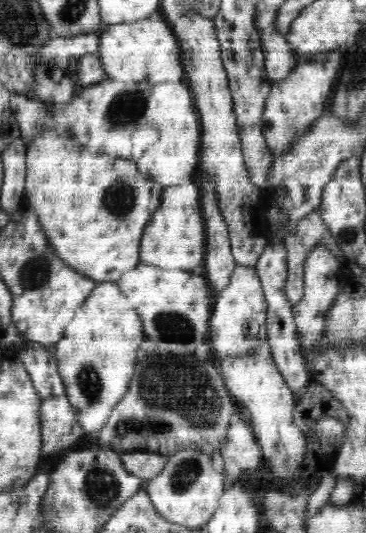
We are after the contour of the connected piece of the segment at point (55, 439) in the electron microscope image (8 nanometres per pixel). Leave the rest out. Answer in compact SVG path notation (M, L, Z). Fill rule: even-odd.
M65 394L44 399L39 407L42 427L42 456L67 451L83 435L75 410Z

